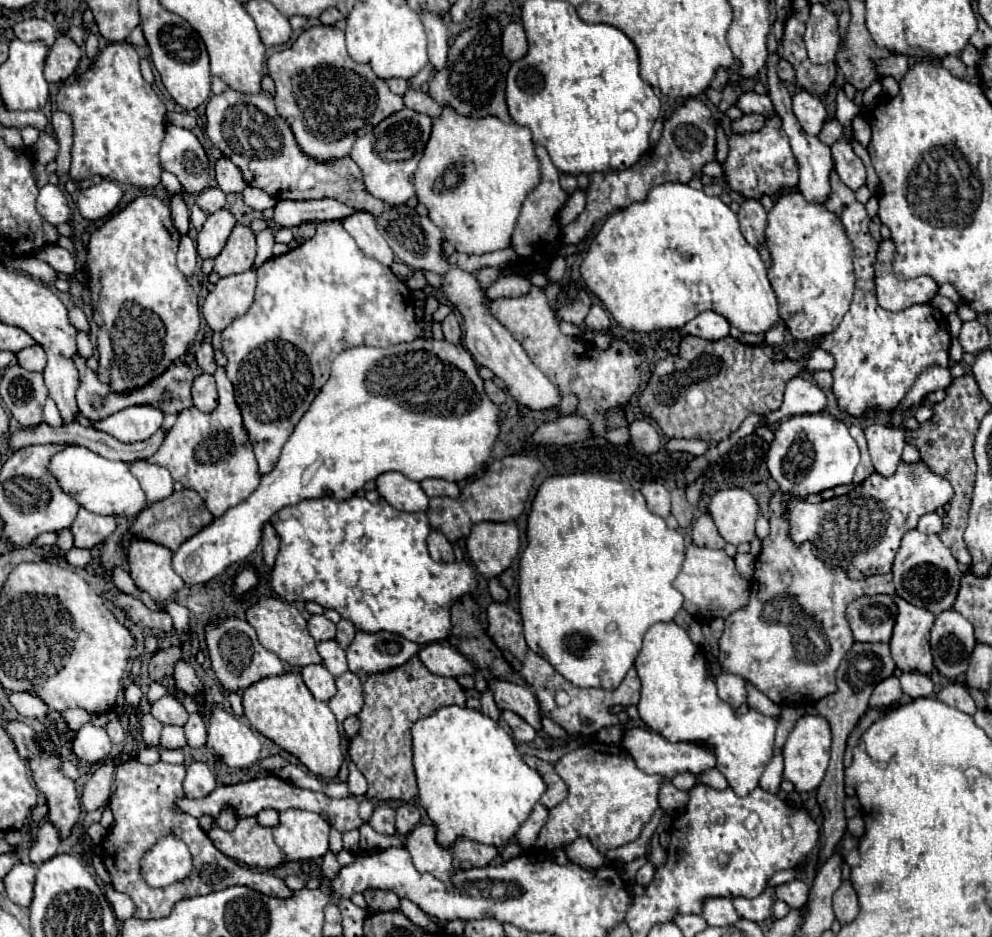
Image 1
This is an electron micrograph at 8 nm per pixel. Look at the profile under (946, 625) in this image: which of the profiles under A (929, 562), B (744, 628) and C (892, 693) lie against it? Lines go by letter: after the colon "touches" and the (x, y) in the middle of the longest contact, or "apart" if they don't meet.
A: touches (944, 611)
B: apart
C: apart

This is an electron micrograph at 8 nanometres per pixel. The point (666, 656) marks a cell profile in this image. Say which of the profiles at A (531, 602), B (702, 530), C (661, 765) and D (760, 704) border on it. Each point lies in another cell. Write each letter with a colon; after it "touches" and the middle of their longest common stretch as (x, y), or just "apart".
A: touches (645, 634)
B: apart
C: touches (686, 741)
D: touches (762, 713)

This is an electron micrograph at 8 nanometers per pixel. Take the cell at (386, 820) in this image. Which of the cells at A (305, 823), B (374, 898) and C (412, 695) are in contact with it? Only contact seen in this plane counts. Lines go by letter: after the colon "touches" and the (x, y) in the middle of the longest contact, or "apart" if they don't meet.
A: apart
B: apart
C: touches (386, 802)

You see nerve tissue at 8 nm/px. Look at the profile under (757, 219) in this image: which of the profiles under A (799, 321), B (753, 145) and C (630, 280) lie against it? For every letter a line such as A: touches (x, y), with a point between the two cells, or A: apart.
A: touches (765, 228)
B: touches (750, 197)
C: touches (742, 233)

